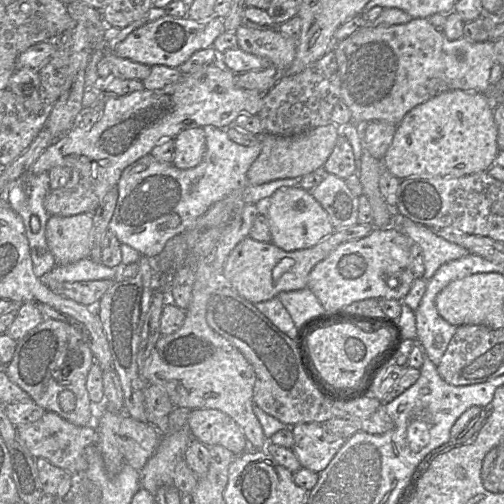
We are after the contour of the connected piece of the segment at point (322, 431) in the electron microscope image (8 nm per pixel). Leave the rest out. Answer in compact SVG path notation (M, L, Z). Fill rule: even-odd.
M312 422L297 424L292 426L291 429L294 436L292 450L299 460L301 467L307 468L316 473L320 473L328 466L347 440L327 432L322 423Z

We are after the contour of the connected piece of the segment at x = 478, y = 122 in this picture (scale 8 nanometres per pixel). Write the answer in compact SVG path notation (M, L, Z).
M450 90L416 106L398 124L393 141L382 159L383 169L400 180L419 174L458 178L487 172L495 164L499 152L494 120L495 102L491 99L493 98L489 98L487 93Z

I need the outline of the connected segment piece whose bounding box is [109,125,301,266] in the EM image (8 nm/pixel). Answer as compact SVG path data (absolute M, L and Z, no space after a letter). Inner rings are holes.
M207 125L206 153L202 162L190 169L179 169L171 162L160 162L150 153L128 165L122 172L117 183L118 200L109 222L111 230L121 242L122 264L124 266L137 263L141 255L156 258L164 249L166 243L174 236L190 229L197 218L203 215L214 203L238 189L243 189L244 203L268 202L271 196L280 188L298 186L301 178L283 178L265 184L248 185L247 172L252 163L262 151L259 140L255 145L245 146L232 141L226 130Z

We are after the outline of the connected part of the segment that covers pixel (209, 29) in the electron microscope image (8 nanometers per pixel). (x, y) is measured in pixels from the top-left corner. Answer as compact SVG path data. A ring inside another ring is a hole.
M164 15L133 30L113 50L121 58L149 65L178 67L198 50L212 47L215 39L224 31L224 19L213 16L206 21L195 21L188 16Z

